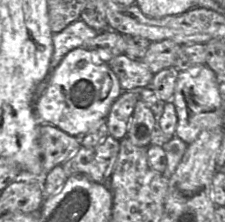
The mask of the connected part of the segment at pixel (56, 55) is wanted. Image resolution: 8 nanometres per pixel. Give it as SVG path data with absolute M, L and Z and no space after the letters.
M81 19L72 22L61 32L53 34L53 54L47 76L52 74L68 52L80 48L87 40L96 37L97 34L96 30L89 27Z

